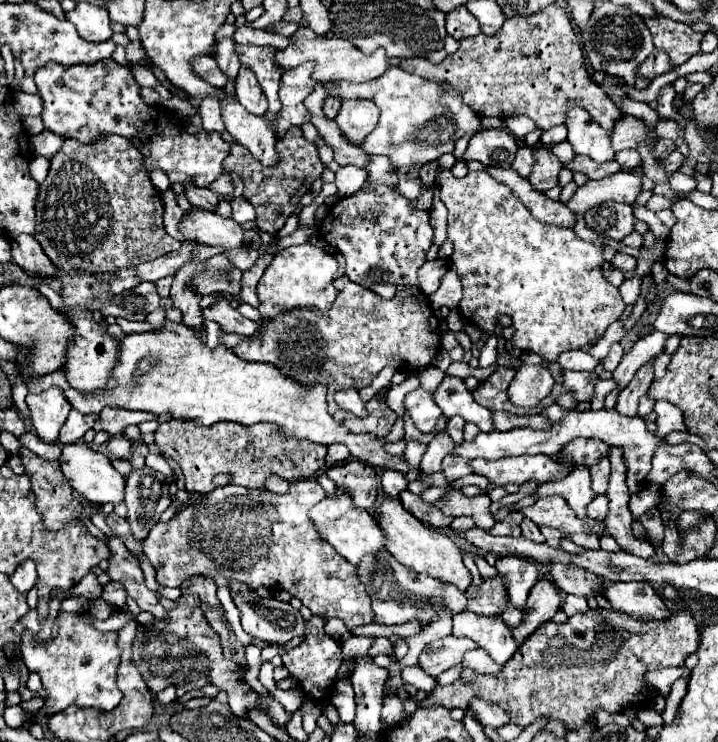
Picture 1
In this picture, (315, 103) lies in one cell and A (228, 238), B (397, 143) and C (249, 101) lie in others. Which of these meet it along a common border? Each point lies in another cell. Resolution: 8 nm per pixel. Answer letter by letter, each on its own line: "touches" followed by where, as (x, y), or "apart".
A: apart
B: touches (366, 149)
C: apart

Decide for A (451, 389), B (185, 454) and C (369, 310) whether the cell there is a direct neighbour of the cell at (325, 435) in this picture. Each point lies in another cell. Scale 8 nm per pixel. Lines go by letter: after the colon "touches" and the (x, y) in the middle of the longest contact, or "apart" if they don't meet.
A: apart
B: touches (205, 425)
C: touches (283, 372)

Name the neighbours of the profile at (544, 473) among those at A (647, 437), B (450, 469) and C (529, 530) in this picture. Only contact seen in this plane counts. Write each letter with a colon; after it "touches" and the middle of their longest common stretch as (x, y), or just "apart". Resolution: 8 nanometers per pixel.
A: touches (511, 456)
B: touches (471, 466)
C: apart

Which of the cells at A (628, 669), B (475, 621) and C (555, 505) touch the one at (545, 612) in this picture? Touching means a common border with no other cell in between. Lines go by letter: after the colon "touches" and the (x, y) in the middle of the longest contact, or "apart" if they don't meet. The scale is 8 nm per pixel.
A: touches (534, 631)
B: touches (513, 636)
C: apart

